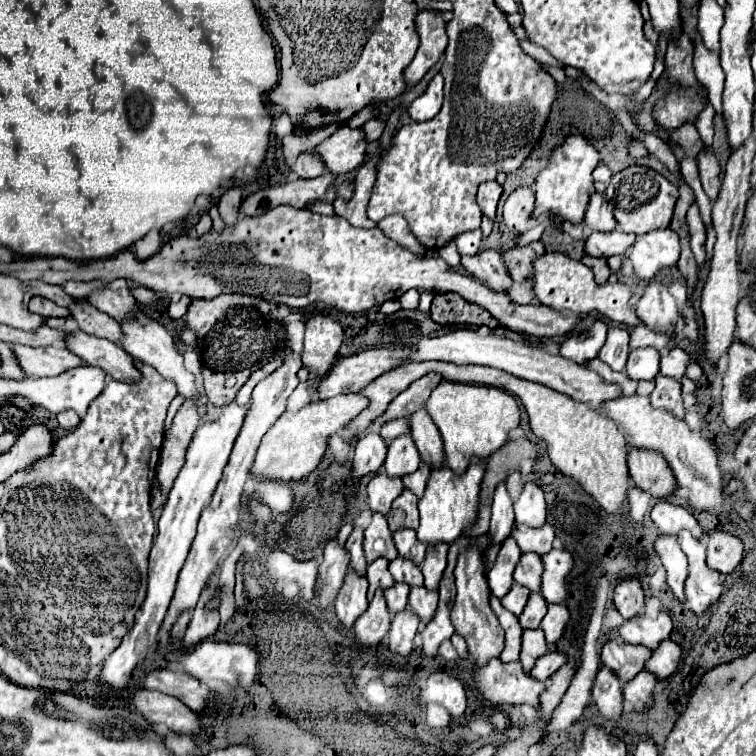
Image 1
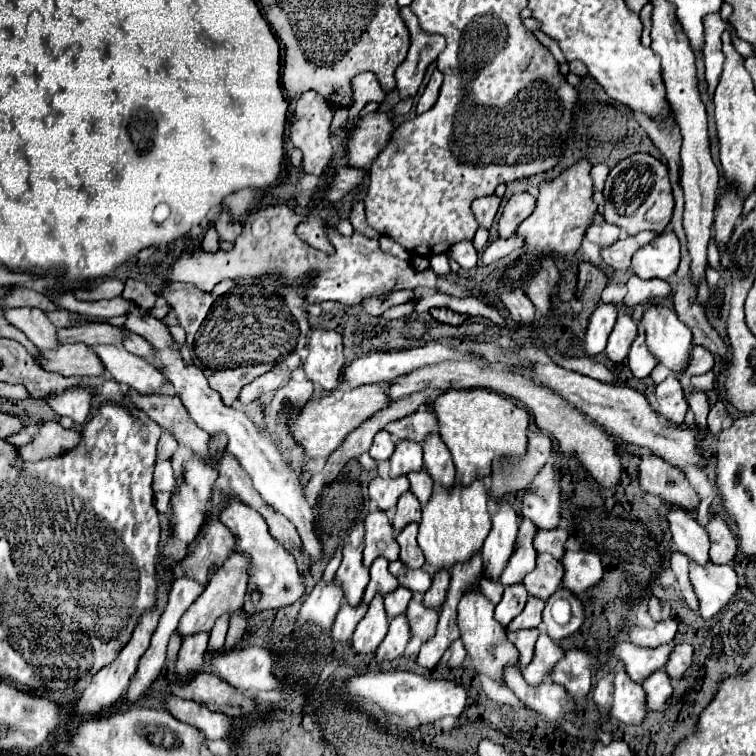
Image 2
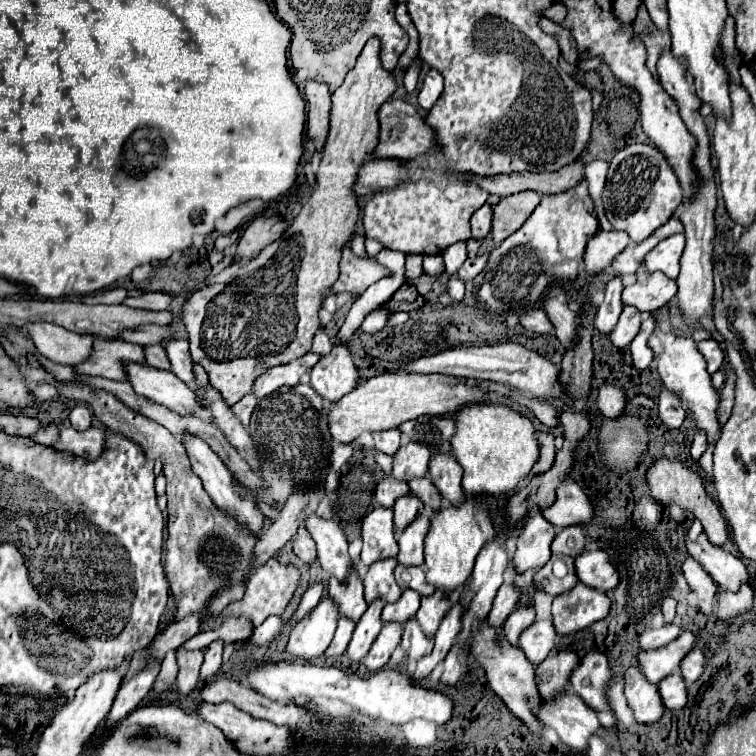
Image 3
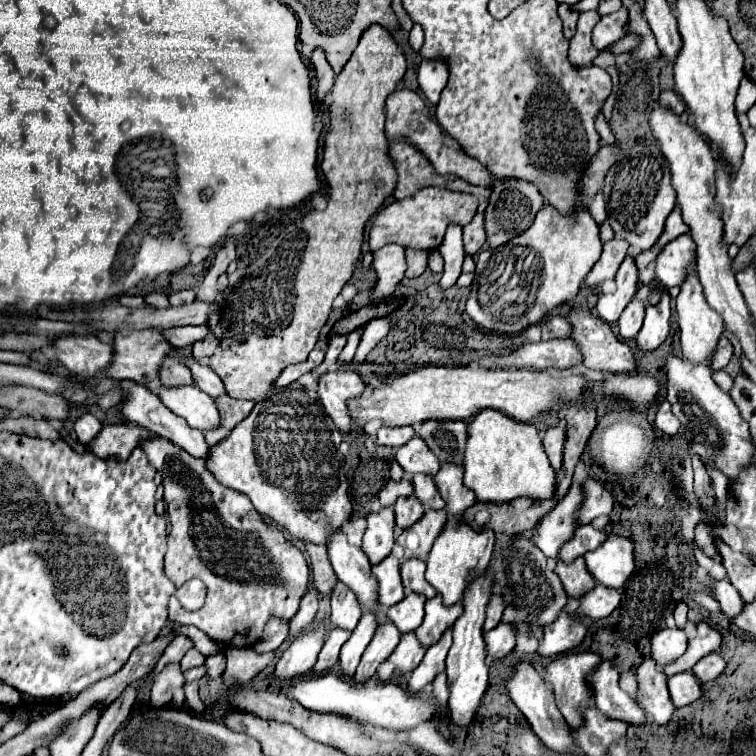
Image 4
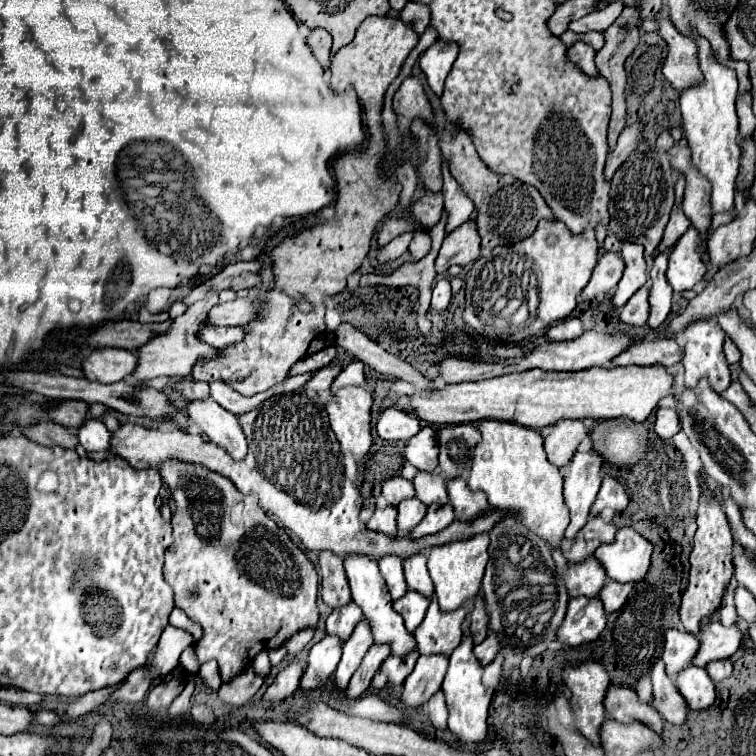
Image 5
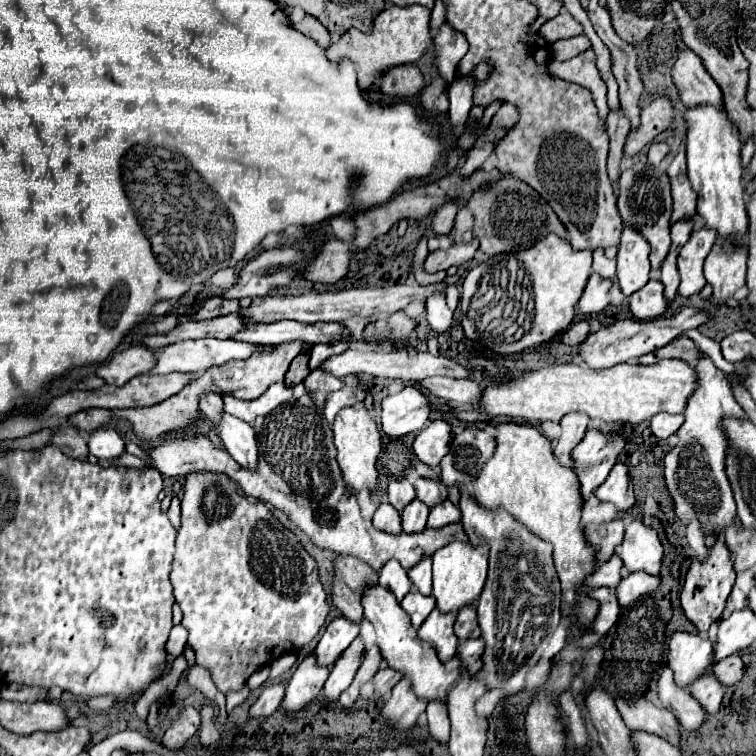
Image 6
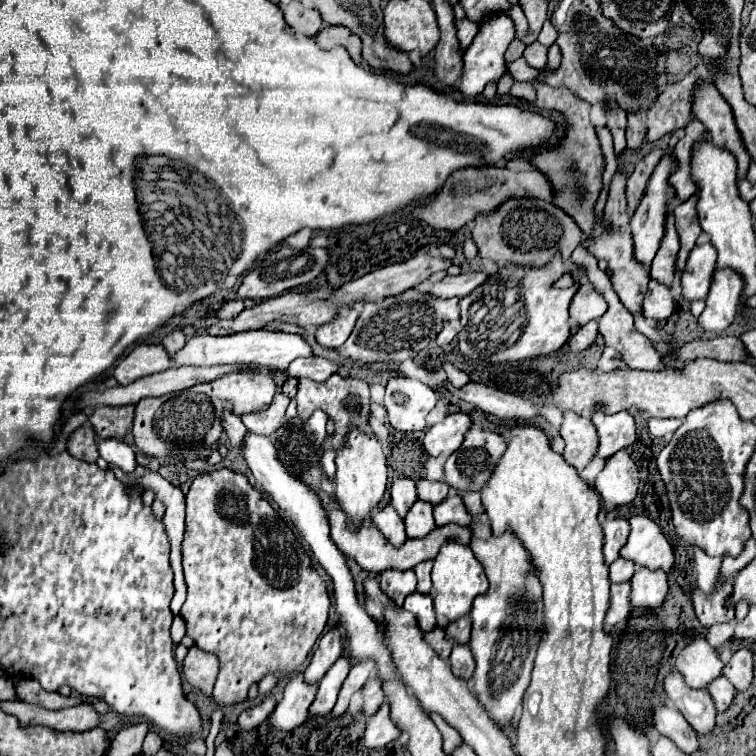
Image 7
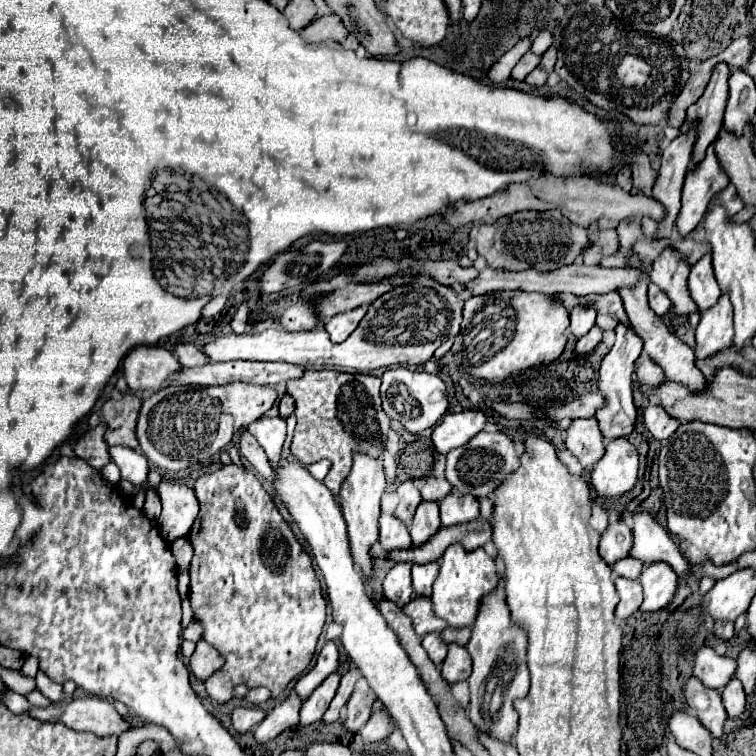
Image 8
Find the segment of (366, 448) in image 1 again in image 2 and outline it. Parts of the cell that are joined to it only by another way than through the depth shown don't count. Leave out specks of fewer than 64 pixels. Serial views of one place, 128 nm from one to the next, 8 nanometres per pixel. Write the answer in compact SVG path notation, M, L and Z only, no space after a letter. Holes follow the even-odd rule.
M380 430L376 436L374 436L374 442L372 442L372 448L370 448L370 456L376 458L376 460L388 460L392 456L392 450L396 448L396 442L394 438L386 432L386 430Z

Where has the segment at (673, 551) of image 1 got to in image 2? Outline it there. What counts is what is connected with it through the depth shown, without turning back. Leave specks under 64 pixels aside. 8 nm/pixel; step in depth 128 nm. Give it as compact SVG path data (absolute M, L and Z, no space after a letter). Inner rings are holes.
M674 550L674 552L672 552L670 562L672 562L672 570L674 570L676 578L678 578L678 584L680 584L680 588L682 588L682 596L684 596L686 604L688 604L692 610L696 610L696 612L698 612L700 602L696 602L696 592L692 590L692 582L690 582L690 578L688 578L690 558L688 558L686 554L682 554L682 552Z

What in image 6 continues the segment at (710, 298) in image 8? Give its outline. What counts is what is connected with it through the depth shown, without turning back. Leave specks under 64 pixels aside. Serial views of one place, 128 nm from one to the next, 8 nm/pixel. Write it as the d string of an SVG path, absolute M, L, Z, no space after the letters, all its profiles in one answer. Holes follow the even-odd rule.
M700 228L694 230L690 240L686 242L686 246L682 248L680 256L678 256L678 272L680 272L680 288L678 294L684 298L690 298L692 294L698 294L704 286L704 274L702 274L702 266L706 256L710 254L712 246L716 242L716 232L708 230L708 228Z

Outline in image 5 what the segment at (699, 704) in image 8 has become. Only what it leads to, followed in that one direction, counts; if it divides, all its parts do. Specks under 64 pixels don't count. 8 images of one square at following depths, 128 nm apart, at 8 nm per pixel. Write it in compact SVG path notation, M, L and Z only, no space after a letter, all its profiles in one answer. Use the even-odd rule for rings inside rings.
M656 660L652 666L652 686L654 686L654 706L670 724L684 724L688 720L688 704L680 698L676 684L668 678L664 662Z

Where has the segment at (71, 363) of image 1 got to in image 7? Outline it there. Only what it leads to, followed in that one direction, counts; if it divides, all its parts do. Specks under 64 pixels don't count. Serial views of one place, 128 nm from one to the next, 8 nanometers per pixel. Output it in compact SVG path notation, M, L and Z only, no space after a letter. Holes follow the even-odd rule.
M246 330L244 334L211 336L202 334L189 339L186 345L176 353L176 366L214 366L214 364L254 364L254 366L270 366L276 370L284 370L298 356L314 356L312 346L302 334L274 332L274 330Z

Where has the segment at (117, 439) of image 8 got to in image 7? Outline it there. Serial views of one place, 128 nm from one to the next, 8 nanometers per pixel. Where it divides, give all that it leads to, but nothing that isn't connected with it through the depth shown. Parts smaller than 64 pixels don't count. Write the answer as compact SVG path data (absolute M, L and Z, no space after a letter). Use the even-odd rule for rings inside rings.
M98 406L90 422L100 440L108 438L124 438L132 426L136 406Z

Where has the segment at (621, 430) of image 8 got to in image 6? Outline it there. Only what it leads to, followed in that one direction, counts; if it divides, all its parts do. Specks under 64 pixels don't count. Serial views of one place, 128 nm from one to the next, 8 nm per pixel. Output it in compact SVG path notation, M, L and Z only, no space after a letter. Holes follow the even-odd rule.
M588 430L584 440L574 448L574 470L580 478L584 500L606 480L624 446L626 436L618 430Z

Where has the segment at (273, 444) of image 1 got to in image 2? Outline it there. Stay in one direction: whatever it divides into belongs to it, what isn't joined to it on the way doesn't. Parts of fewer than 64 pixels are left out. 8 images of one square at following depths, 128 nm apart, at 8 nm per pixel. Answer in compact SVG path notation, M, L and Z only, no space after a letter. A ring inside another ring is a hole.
M390 382L358 386L354 390L330 392L318 402L310 400L302 408L298 420L294 424L290 424L290 432L294 434L296 442L304 446L306 458L328 458L346 440L346 436L350 432L354 432L360 424L370 420L380 410L388 408L392 404L392 400L386 394L386 386L390 386Z

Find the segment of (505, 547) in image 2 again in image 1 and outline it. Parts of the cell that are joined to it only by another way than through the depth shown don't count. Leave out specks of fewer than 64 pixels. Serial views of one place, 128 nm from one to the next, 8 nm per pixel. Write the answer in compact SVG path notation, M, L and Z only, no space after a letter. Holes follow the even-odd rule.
M500 484L494 492L494 504L492 504L492 522L488 530L488 538L494 544L502 544L512 532L514 526L514 508L512 508L512 498L506 492L506 484Z

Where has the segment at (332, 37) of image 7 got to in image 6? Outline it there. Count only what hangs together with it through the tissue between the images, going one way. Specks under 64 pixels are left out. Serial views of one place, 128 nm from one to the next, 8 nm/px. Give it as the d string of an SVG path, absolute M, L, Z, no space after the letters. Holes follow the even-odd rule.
M392 6L383 10L374 20L374 34L358 32L356 28L344 32L336 42L332 42L326 50L326 56L334 62L340 58L350 58L358 72L358 84L362 90L370 88L374 78L380 76L386 68L398 66L398 64L414 64L418 62L428 46L432 44L430 36L430 8L426 6Z

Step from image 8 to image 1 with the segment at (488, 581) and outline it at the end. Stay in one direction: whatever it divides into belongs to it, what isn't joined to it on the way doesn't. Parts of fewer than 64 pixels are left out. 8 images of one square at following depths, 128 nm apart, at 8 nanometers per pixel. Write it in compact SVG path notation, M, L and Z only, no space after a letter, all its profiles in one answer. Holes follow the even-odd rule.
M472 460L466 474L458 476L448 466L434 470L430 474L424 498L418 502L420 510L420 528L418 538L420 542L428 544L428 548L434 548L440 542L452 544L458 536L462 536L470 526L474 526L478 518L478 496L480 496L480 484L484 480L484 464L480 460Z

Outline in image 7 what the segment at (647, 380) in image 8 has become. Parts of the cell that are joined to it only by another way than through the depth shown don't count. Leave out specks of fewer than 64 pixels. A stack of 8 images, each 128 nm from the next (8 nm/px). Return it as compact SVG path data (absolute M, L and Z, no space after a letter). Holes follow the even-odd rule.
M598 272L598 286L596 290L600 290L600 294L604 294L604 300L608 302L608 310L606 314L600 318L600 334L604 336L604 342L610 344L616 354L622 356L624 364L628 368L636 368L636 370L650 370L650 372L656 372L656 370L664 370L666 366L662 364L660 360L660 354L652 348L652 342L648 338L644 338L636 328L634 328L634 318L632 314L624 308L624 304L618 300L616 292L612 290L612 284L610 284L610 278L606 272Z

